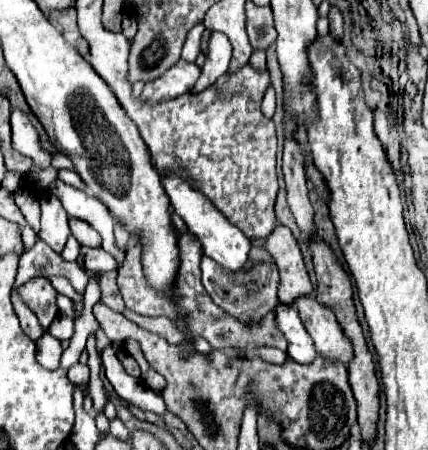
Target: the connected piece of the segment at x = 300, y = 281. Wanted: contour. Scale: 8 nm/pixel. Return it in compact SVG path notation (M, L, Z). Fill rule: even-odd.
M277 224L271 238L265 238L265 248L271 252L275 264L279 266L281 286L279 286L279 304L293 304L301 296L311 296L313 286L303 264L301 250L291 230Z

